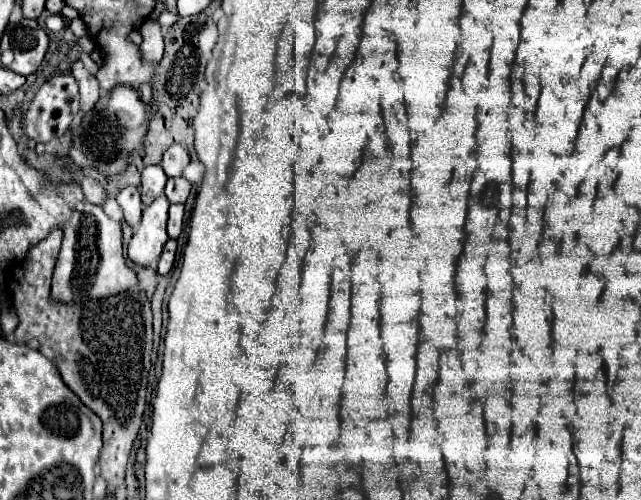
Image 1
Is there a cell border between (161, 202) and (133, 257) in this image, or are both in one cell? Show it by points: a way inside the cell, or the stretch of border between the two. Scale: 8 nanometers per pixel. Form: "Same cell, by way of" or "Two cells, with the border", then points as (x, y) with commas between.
Same cell, by way of (149, 222), (148, 245)

